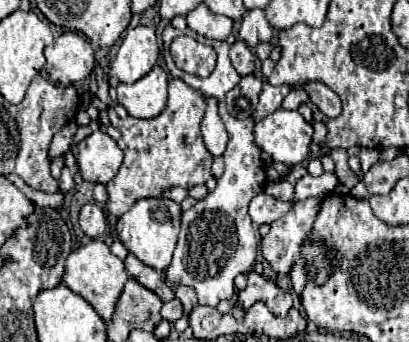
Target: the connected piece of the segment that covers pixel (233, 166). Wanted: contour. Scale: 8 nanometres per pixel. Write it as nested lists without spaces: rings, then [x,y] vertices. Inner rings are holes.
[[[171,25],[165,27],[163,31],[163,57],[167,61],[167,69],[171,71],[173,77],[183,79],[191,87],[199,89],[205,93],[205,99],[217,97],[219,99],[219,117],[225,123],[225,129],[229,133],[229,143],[223,153],[225,157],[225,173],[217,179],[217,187],[203,199],[197,201],[191,209],[183,211],[181,217],[181,233],[179,233],[179,243],[173,253],[173,261],[165,271],[165,279],[171,285],[189,285],[195,289],[199,305],[209,305],[217,307],[219,301],[231,299],[233,297],[233,279],[237,273],[249,273],[255,261],[257,253],[257,233],[253,229],[253,221],[247,213],[249,201],[261,193],[267,185],[267,175],[265,175],[265,165],[261,161],[261,151],[253,143],[253,119],[239,121],[231,117],[225,109],[225,93],[233,89],[241,75],[235,71],[235,67],[229,61],[229,43],[227,41],[207,41],[207,38],[197,35],[194,31],[187,28],[185,31],[179,31]],[[179,35],[188,35],[199,42],[207,43],[215,49],[217,53],[217,67],[209,77],[197,77],[181,71],[171,55],[169,55],[169,45],[175,37]]]

